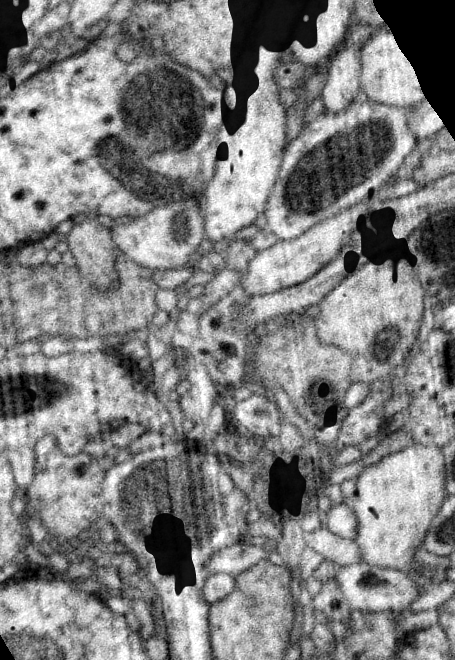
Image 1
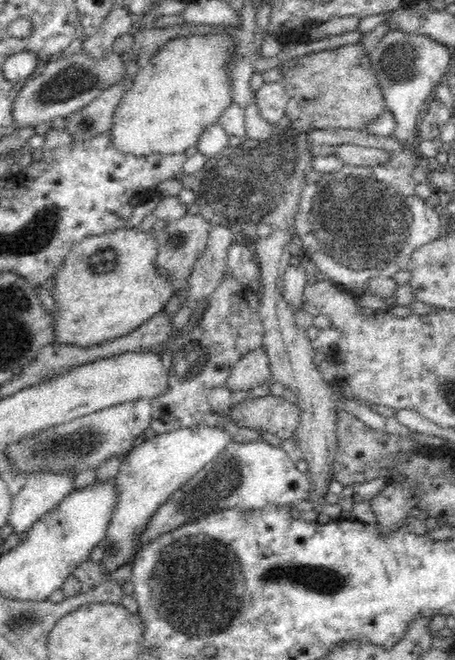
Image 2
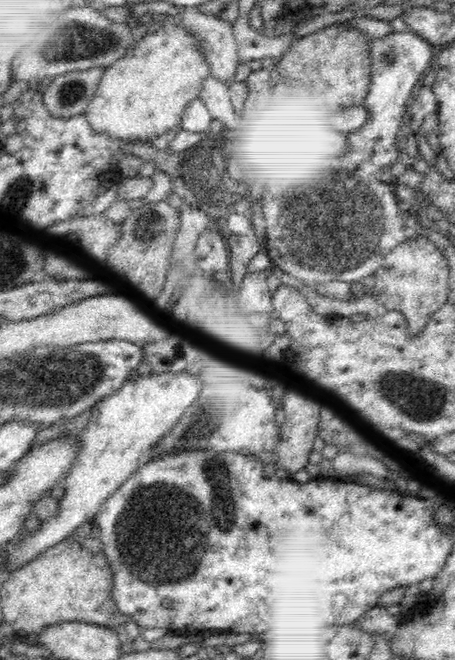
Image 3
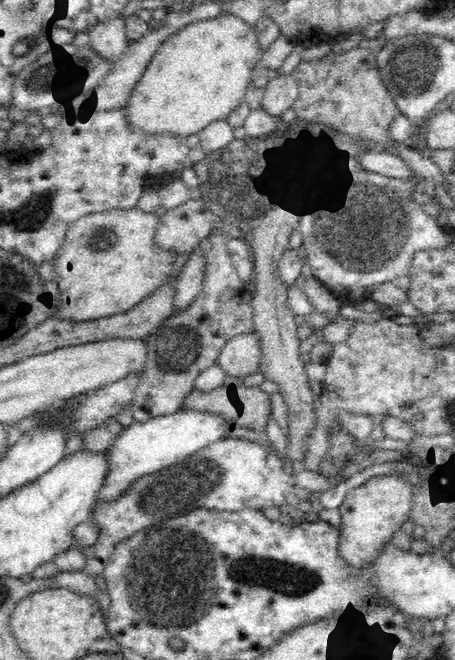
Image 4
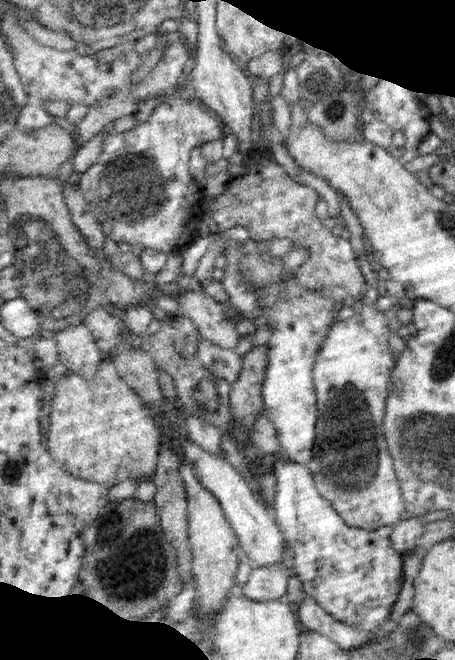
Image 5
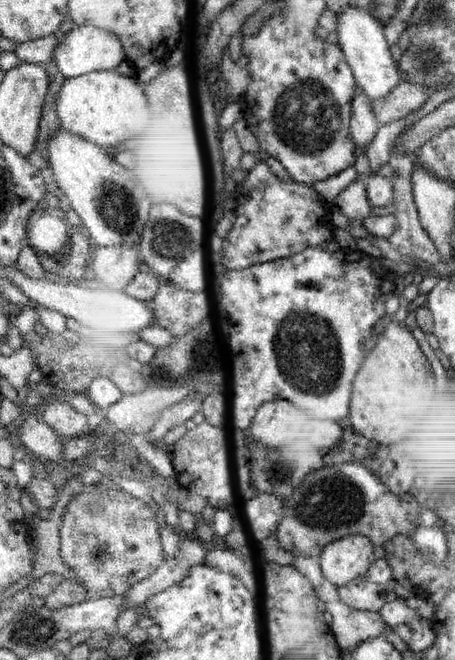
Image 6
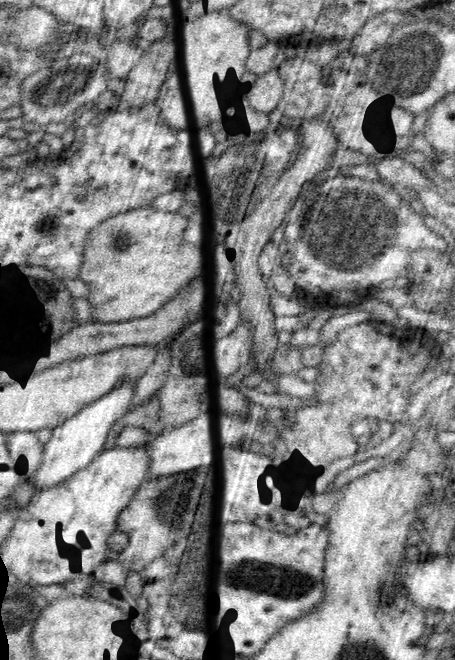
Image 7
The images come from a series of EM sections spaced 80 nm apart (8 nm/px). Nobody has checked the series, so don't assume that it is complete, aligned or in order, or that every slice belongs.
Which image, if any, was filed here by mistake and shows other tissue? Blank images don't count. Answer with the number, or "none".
6

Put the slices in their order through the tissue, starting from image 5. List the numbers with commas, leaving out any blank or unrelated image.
5, 7, 4, 2, 3, 1

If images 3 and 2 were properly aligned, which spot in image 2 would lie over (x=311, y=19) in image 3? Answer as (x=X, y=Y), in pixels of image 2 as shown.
(x=319, y=32)

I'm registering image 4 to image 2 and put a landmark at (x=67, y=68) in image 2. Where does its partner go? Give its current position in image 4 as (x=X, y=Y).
(x=81, y=48)

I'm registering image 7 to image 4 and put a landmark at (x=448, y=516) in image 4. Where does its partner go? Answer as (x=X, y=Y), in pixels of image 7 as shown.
(x=448, y=515)

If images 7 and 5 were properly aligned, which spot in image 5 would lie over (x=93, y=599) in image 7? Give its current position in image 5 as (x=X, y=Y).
(x=419, y=560)

